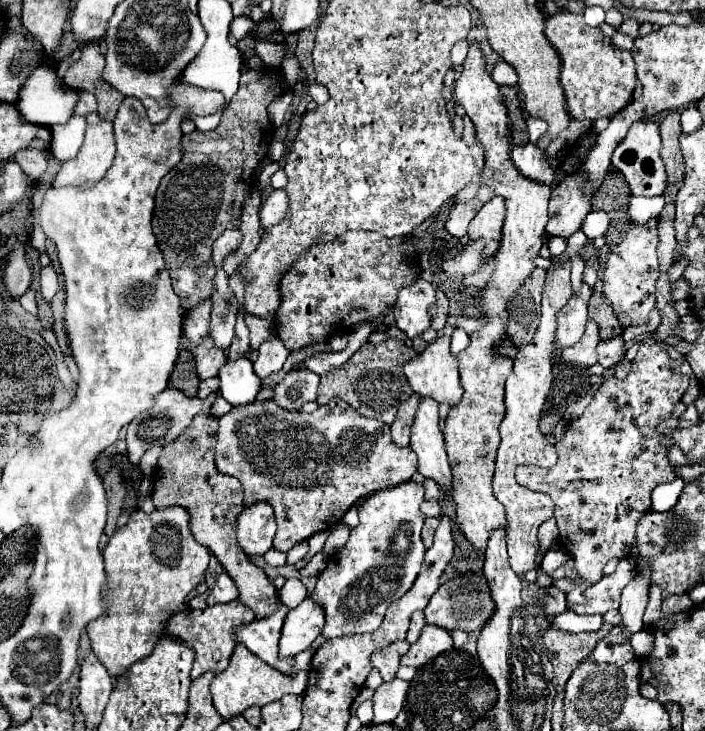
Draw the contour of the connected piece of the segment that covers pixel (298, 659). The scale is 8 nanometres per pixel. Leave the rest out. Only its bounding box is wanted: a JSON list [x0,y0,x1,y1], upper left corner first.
[290,649,314,678]

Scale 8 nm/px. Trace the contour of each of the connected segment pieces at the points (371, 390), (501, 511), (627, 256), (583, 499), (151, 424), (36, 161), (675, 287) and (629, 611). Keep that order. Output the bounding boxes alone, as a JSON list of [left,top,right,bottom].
[[317,338,417,424],[443,42,551,550],[603,218,659,324],[517,344,689,586],[127,388,217,466],[13,148,47,180],[671,278,689,304],[621,574,651,640]]

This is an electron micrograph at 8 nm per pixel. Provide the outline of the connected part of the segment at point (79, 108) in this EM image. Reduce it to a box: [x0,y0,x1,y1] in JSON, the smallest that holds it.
[75,90,97,116]

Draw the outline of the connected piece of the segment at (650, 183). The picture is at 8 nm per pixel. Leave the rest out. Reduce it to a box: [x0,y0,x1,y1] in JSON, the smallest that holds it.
[611,122,665,196]

